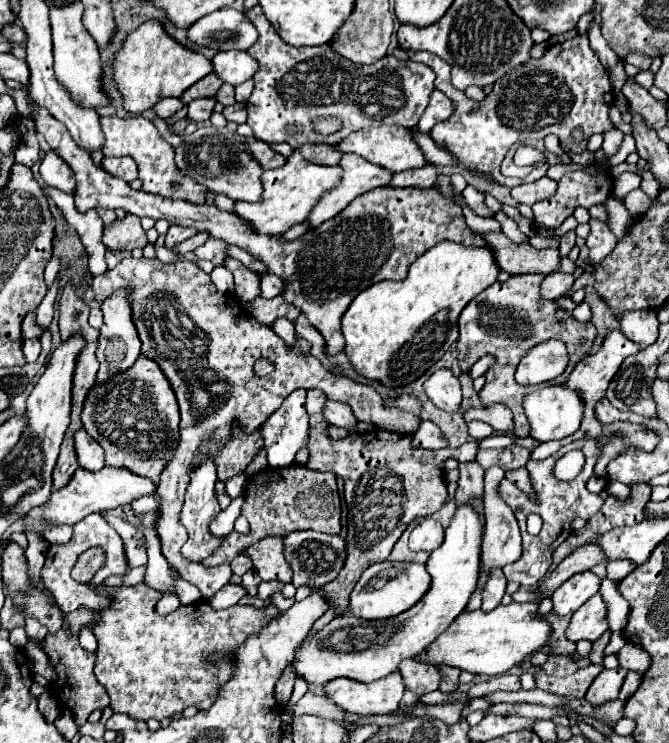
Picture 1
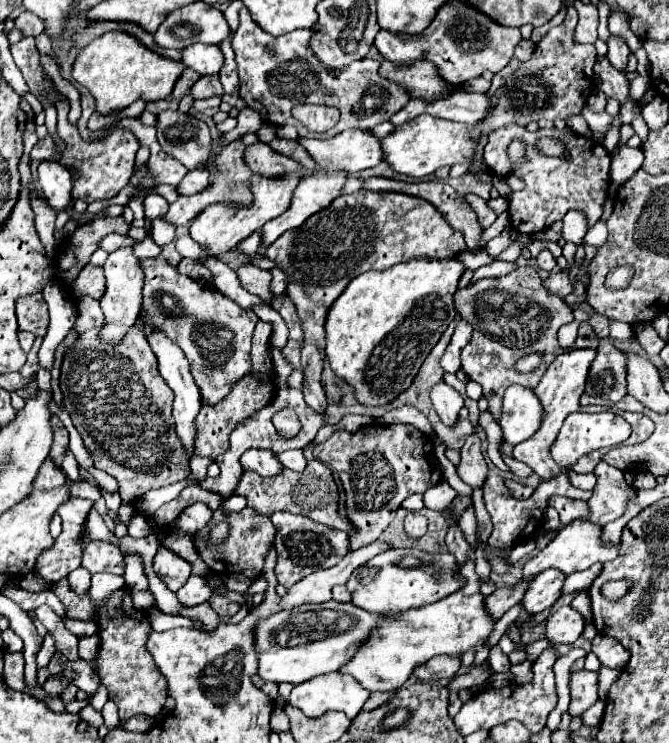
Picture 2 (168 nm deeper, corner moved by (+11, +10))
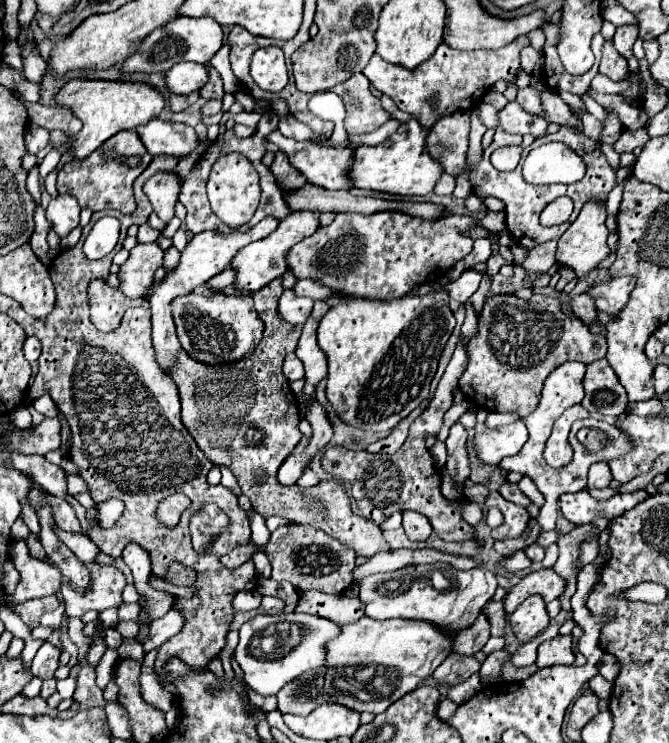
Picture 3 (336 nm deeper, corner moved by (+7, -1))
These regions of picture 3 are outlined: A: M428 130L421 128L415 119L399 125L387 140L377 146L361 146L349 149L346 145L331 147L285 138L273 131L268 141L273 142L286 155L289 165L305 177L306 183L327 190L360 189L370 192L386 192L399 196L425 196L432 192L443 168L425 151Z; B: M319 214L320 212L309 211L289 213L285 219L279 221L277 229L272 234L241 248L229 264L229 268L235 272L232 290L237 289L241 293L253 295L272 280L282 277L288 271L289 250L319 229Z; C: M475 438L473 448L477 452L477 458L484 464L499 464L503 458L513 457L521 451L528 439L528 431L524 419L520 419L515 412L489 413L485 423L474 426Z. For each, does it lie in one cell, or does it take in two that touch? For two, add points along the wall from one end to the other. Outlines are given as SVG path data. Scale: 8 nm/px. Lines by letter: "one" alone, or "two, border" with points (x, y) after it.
A: two, border (353, 149), (350, 164), (345, 173), (346, 180), (351, 187)
B: one
C: two, border (519, 419), (506, 424), (500, 424), (497, 427), (488, 427), (486, 424)

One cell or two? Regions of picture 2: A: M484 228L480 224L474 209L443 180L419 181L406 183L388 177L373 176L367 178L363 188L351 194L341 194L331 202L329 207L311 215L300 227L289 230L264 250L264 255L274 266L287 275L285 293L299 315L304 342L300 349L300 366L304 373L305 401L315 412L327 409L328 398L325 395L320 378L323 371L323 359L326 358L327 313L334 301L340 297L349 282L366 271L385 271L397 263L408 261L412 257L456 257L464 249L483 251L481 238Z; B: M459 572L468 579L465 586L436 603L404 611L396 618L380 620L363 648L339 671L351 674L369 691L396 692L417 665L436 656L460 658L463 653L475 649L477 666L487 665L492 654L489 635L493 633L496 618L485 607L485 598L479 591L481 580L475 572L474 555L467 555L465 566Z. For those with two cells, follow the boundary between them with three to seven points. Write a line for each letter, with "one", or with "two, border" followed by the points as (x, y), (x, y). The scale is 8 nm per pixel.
A: two, border (362, 189), (399, 191), (421, 196), (428, 200), (448, 223), (462, 234), (466, 248)
B: one

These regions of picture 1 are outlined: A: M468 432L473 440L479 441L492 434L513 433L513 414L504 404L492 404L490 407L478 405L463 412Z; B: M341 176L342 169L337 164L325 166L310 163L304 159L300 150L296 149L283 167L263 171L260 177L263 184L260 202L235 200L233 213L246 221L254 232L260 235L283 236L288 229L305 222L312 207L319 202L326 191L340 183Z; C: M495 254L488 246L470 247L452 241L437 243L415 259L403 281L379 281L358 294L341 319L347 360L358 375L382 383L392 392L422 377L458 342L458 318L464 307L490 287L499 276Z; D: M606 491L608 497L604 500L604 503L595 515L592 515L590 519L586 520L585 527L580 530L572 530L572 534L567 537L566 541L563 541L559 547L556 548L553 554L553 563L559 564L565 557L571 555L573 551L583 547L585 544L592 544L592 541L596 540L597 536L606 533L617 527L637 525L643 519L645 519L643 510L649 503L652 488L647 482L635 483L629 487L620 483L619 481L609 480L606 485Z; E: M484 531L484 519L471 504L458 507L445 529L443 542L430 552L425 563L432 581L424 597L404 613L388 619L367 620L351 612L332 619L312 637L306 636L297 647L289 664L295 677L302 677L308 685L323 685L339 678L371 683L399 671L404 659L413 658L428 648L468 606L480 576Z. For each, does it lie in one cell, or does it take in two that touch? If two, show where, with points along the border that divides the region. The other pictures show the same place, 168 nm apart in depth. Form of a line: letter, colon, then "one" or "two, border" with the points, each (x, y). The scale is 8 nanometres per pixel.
A: two, border (467, 422), (475, 418), (483, 420), (495, 433)
B: one
C: one
D: two, border (630, 487), (626, 499), (621, 500), (614, 495), (609, 496)
E: one

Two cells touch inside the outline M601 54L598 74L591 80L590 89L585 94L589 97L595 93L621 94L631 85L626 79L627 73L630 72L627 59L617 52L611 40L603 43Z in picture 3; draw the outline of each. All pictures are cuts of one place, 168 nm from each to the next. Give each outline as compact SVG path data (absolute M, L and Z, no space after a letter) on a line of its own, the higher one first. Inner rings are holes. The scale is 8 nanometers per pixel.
M607 40L603 43L601 54L602 58L598 72L607 76L612 81L622 81L626 79L626 76L628 76L627 73L630 72L627 59L617 52L613 41Z
M598 72L593 80L591 80L589 91L585 94L592 97L593 94L621 94L630 88L631 82L627 79L620 81L612 81L607 76Z

